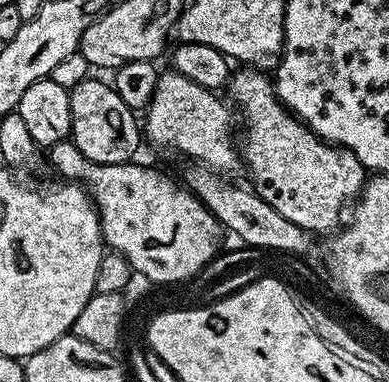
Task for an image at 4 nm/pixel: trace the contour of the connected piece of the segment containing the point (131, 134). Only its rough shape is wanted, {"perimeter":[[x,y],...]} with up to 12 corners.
{"perimeter":[[112,83],[71,89],[71,141],[83,158],[127,164],[143,145]]}

